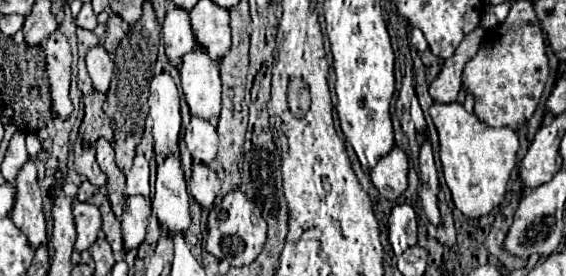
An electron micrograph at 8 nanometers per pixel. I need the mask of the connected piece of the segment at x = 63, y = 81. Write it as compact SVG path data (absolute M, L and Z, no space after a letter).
M55 31L45 43L43 43L45 55L47 55L47 75L51 83L51 95L53 95L53 111L59 117L69 117L71 113L71 101L69 101L69 81L71 81L71 49L59 31Z

